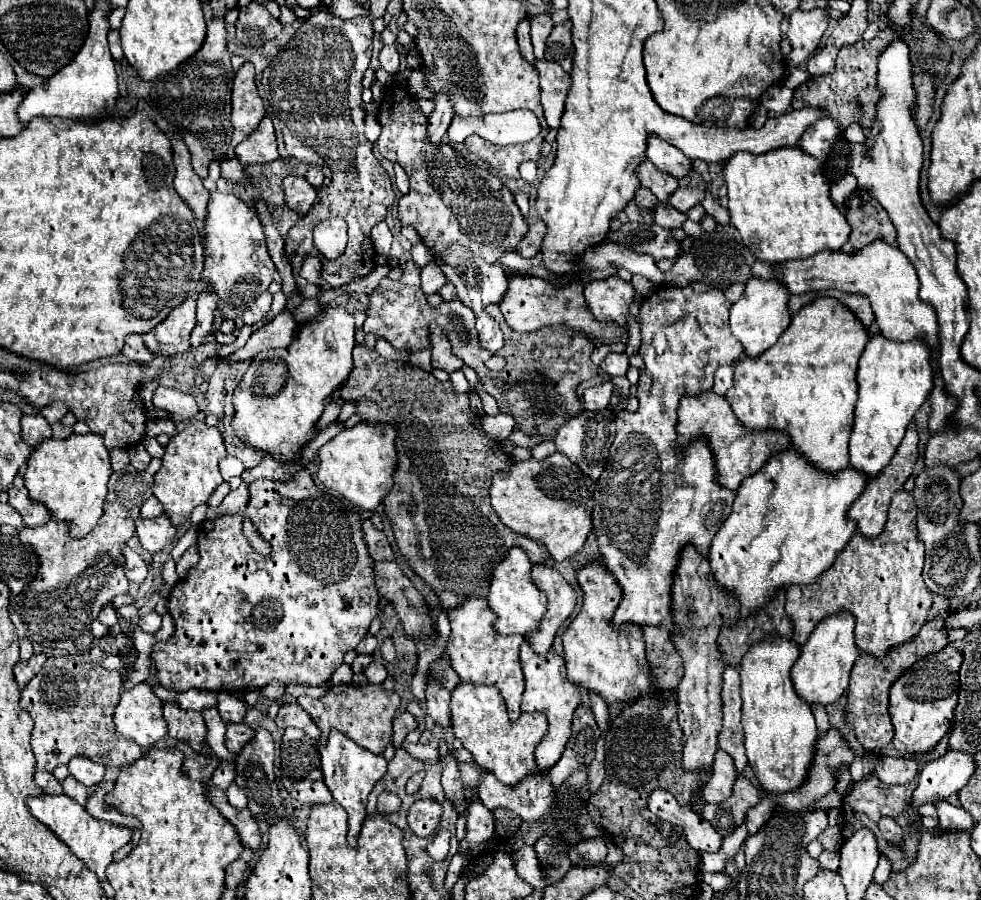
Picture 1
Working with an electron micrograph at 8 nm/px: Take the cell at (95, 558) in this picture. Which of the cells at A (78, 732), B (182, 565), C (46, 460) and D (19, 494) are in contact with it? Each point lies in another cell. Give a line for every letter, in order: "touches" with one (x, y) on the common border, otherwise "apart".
A: touches (74, 654)
B: apart
C: touches (97, 520)
D: touches (37, 526)

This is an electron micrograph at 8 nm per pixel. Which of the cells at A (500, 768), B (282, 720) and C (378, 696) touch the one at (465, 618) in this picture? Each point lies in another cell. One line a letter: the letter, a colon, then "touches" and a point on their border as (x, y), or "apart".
A: touches (499, 693)
B: apart
C: apart

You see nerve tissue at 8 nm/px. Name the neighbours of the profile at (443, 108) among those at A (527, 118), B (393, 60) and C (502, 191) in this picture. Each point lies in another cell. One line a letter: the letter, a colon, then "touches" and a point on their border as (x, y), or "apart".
A: touches (448, 127)
B: apart
C: touches (427, 135)

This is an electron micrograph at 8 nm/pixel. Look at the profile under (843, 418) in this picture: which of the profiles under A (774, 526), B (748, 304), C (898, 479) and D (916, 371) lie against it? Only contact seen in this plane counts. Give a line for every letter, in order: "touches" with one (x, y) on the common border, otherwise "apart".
A: touches (813, 466)
B: touches (773, 344)
C: apart
D: touches (855, 402)

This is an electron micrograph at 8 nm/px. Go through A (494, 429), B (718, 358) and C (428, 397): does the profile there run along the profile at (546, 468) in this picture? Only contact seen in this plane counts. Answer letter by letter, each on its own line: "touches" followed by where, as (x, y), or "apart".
A: apart
B: touches (593, 504)
C: touches (506, 525)

